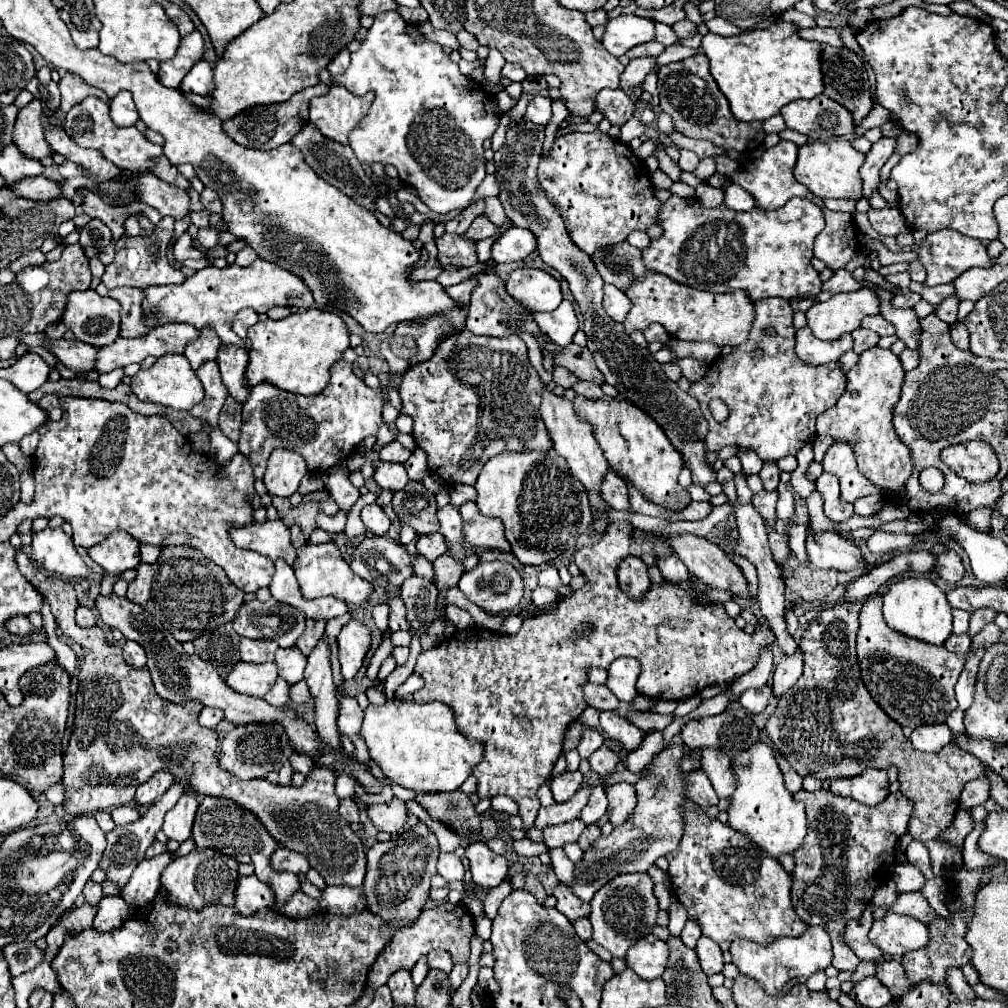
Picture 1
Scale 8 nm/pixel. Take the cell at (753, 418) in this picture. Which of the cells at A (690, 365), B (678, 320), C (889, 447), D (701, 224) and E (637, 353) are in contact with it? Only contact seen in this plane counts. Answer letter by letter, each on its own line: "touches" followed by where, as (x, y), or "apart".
A: touches (703, 375)
B: touches (750, 326)
C: touches (833, 405)
D: touches (776, 297)
E: touches (703, 418)

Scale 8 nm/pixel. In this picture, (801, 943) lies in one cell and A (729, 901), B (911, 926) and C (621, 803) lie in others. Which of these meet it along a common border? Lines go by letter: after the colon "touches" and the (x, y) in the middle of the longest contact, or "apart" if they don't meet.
A: touches (771, 941)
B: apart
C: apart

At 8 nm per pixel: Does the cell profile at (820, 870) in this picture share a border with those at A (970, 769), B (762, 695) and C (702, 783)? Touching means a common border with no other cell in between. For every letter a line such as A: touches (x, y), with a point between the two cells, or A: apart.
A: touches (912, 807)
B: apart
C: apart

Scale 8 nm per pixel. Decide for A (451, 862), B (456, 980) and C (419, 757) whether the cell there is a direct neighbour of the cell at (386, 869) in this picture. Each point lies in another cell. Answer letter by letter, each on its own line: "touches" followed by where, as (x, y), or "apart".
A: touches (436, 862)
B: apart
C: apart

